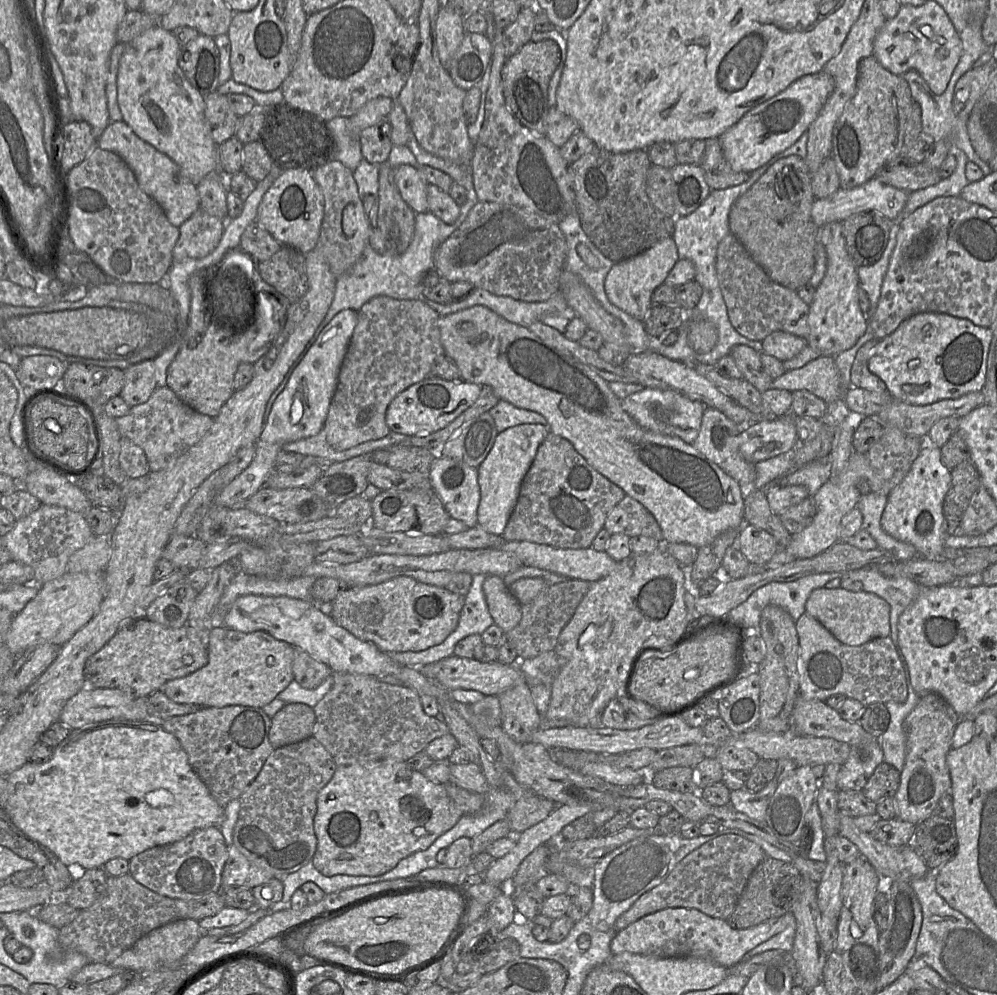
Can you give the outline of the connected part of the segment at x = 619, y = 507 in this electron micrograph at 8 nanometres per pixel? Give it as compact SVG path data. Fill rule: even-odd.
M627 494L609 512L604 527L610 535L621 533L629 538L647 536L659 543L665 542L655 517Z

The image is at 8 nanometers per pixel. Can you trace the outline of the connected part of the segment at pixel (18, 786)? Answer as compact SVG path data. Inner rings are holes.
M114 719L83 728L71 730L68 737L53 751L49 760L43 763L27 762L7 777L7 800L4 811L13 825L27 838L50 850L64 865L75 870L103 868L113 858L130 860L135 855L150 848L170 845L184 839L196 830L218 825L224 816L222 808L210 795L205 784L192 770L188 756L177 738L165 731L157 720L122 720Z

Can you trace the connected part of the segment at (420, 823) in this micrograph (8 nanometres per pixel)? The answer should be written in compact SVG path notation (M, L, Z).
M397 760L337 766L332 779L317 797L314 818L317 850L312 858L313 865L325 876L379 876L392 870L403 858L426 850L462 816L445 786L429 780L423 772L410 768L407 762Z

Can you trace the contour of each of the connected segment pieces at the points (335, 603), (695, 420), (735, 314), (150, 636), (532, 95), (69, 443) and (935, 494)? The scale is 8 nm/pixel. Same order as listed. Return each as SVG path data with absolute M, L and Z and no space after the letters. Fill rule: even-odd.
M397 576L376 585L346 587L331 602L330 617L360 640L374 644L383 652L420 652L441 644L457 627L464 596L425 584L407 576Z
M644 387L643 390L622 399L622 408L642 428L675 436L692 444L699 433L706 406L672 389Z
M731 233L727 234L718 245L716 270L729 320L739 334L760 342L775 331L807 338L809 305L799 297L796 290L772 281Z
M139 616L125 623L103 648L87 659L84 676L90 687L119 689L148 698L169 680L191 674L207 662L207 645L193 629L170 628Z
M552 39L529 41L517 53L507 58L502 70L503 94L512 115L535 134L545 136L550 110L548 87L561 61L561 51Z
M52 395L36 398L26 413L27 436L33 451L67 472L88 468L98 453L96 432L88 413L80 406Z
M925 444L911 469L888 495L881 517L883 530L899 541L913 545L919 557L939 558L944 551L946 519L944 499L951 487L951 472L941 460L939 447Z

